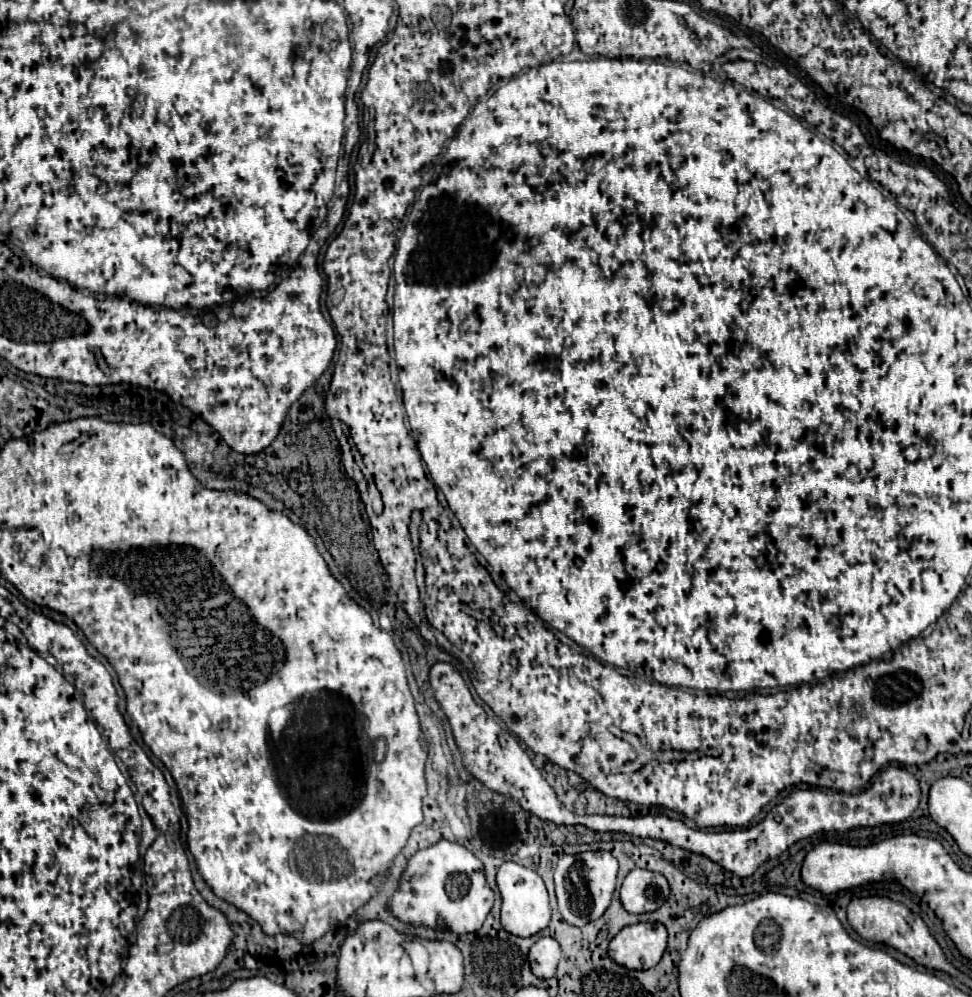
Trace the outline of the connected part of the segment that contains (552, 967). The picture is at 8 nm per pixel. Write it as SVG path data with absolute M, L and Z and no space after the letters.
M549 936L539 938L529 950L529 964L537 978L547 980L547 978L555 976L559 958L561 958L561 946L557 940L553 940Z

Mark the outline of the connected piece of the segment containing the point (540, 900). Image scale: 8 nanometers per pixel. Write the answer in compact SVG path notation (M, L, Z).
M505 862L499 872L497 872L497 888L501 894L501 924L503 930L527 938L533 936L541 930L547 928L549 920L551 920L551 908L549 908L549 896L547 896L547 888L541 880L541 876L521 864L515 862Z

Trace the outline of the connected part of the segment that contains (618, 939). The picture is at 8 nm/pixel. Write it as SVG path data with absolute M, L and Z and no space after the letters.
M633 924L623 928L609 944L607 954L615 964L631 970L653 968L667 948L667 930L663 924Z

